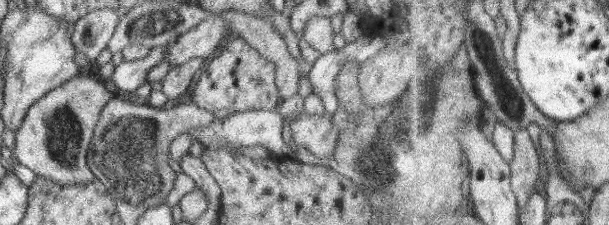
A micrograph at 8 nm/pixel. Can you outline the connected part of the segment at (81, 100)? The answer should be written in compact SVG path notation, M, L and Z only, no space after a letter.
M84 72L50 90L31 104L16 131L16 160L33 170L38 177L60 186L93 181L95 174L87 165L88 147L100 120L100 110L113 99L114 95L103 83L93 80L89 73Z

